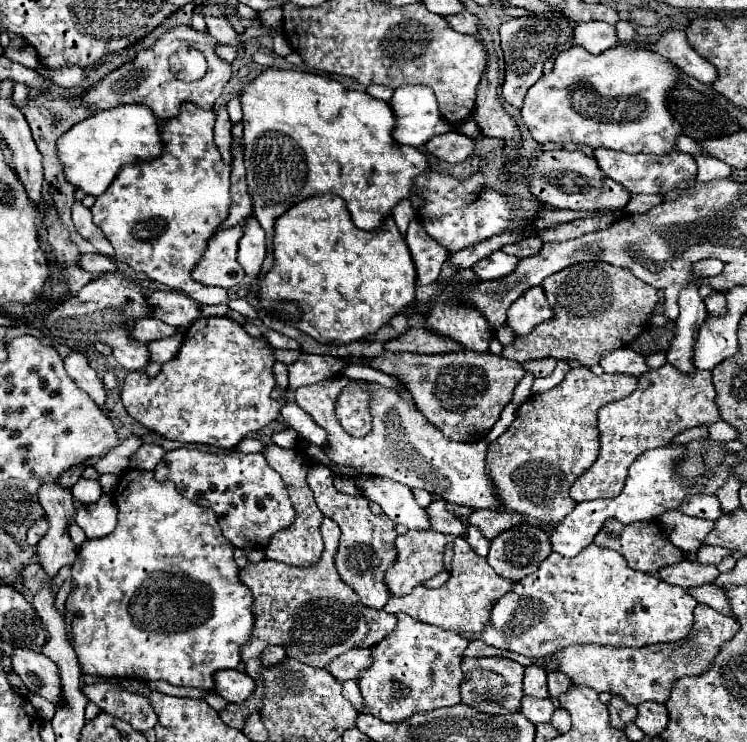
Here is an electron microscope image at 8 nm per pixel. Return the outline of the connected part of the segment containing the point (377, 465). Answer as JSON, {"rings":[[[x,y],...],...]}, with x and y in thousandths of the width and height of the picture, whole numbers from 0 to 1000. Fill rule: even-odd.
{"rings":[[[448,508],[432,516],[408,519],[395,527],[395,543],[411,554],[424,573],[430,573],[440,589],[432,602],[416,600],[408,592],[398,597],[398,605],[416,621],[432,624],[446,632],[448,640],[502,640],[502,643],[521,643],[534,648],[550,659],[561,656],[574,662],[577,667],[588,667],[606,681],[625,681],[633,686],[665,686],[668,675],[663,673],[663,659],[649,637],[649,611],[652,594],[604,594],[588,586],[588,581],[569,567],[569,562],[550,549],[542,538],[537,538],[529,527],[515,524],[505,516],[499,522],[497,538],[497,559],[499,559],[499,581],[491,589],[470,589],[459,581],[451,570],[446,549],[454,527],[465,519],[465,511]]]}

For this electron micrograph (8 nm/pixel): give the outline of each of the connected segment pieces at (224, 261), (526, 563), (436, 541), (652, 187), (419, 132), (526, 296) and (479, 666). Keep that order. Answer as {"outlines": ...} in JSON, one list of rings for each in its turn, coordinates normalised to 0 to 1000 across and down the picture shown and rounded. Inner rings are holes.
{"outlines":[[[[323,301],[285,317],[280,322],[272,349],[258,363],[258,376],[272,384],[288,384],[301,389],[323,384],[328,368],[317,354],[317,330],[325,319],[325,311],[328,303]]],[[[697,705],[657,729],[652,756],[671,778],[695,783],[716,772],[735,745],[738,729],[730,724],[730,713],[719,705]]],[[[545,716],[542,721],[534,721],[529,726],[531,751],[529,751],[526,761],[515,770],[515,788],[518,788],[521,799],[539,805],[539,802],[550,799],[553,791],[564,788],[566,783],[572,783],[580,775],[585,775],[588,770],[593,770],[593,740],[598,732],[606,732],[606,729],[609,729],[606,721],[596,721],[596,718],[585,718],[585,716]]],[[[799,201],[797,214],[799,214],[805,230],[813,239],[818,239],[821,244],[834,247],[834,252],[842,255],[845,263],[893,260],[893,257],[904,255],[909,247],[922,247],[933,239],[933,220],[930,220],[928,209],[912,206],[912,204],[901,204],[898,209],[861,209],[861,206],[845,209],[845,206],[818,204],[818,201]]],[[[539,115],[529,120],[521,142],[531,155],[529,187],[534,193],[566,198],[577,185],[604,174],[588,150],[582,125],[569,115]]],[[[727,387],[705,389],[679,419],[679,438],[692,451],[705,451],[722,435],[738,427],[738,414],[727,395]]],[[[622,885],[617,894],[622,915],[617,920],[617,947],[636,953],[652,964],[679,964],[692,961],[700,942],[700,896],[673,885]]]]}

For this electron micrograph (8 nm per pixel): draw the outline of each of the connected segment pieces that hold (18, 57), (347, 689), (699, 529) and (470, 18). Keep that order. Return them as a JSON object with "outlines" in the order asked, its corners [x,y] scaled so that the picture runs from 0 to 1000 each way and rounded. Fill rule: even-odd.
{"outlines":[[[[36,61],[31,69],[20,69],[20,66],[12,65],[7,69],[7,74],[9,74],[15,82],[28,85],[28,88],[33,88],[33,90],[39,90],[39,93],[47,93],[47,90],[52,88],[50,71],[47,71],[47,66],[44,66],[41,61]]],[[[462,918],[458,926],[458,935],[462,942],[467,942],[471,950],[483,961],[486,958],[486,942],[482,935],[481,923],[475,918]]],[[[893,689],[885,694],[885,702],[901,710],[898,732],[909,740],[938,737],[938,726],[954,713],[954,702],[924,697],[912,689]]],[[[620,15],[614,20],[604,20],[598,26],[601,26],[601,34],[609,42],[617,42],[617,44],[625,44],[625,47],[639,47],[639,42],[644,39],[641,23],[633,20],[633,18],[628,18],[628,15]]]]}

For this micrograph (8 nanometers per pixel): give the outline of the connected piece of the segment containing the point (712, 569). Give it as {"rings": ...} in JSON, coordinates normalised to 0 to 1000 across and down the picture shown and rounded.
{"rings":[[[914,753],[909,761],[893,761],[880,770],[882,780],[896,786],[896,788],[909,788],[909,791],[933,791],[952,786],[960,775],[963,767],[957,761],[941,761],[936,756],[922,756]]]}

